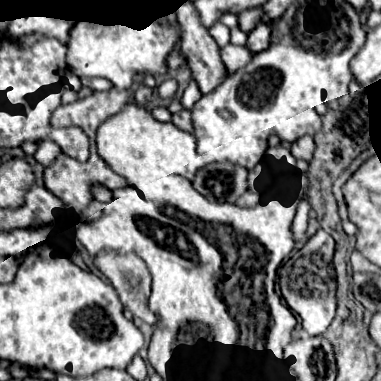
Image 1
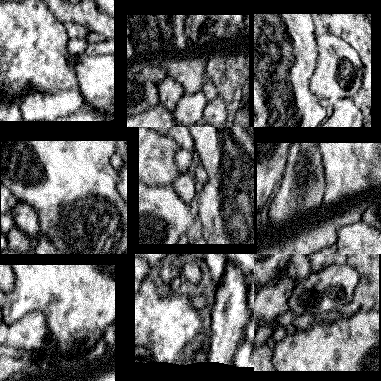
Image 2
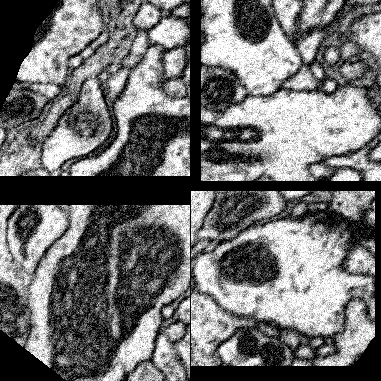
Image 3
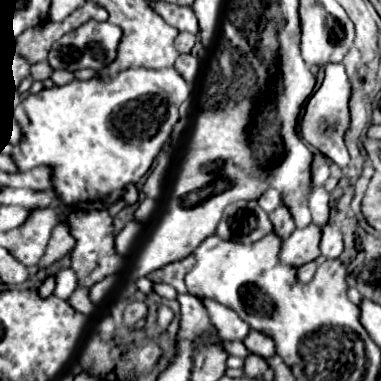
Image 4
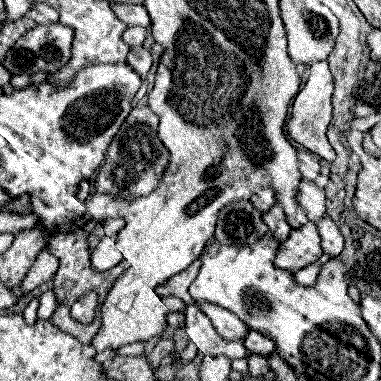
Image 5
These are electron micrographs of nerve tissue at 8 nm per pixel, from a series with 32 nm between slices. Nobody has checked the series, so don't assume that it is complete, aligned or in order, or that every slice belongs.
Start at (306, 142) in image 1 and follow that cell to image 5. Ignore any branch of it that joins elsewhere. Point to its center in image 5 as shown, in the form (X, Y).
(332, 241)

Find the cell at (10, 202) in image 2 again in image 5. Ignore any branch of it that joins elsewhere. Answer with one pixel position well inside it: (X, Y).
(227, 324)

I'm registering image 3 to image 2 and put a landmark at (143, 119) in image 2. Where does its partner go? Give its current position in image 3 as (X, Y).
(220, 58)

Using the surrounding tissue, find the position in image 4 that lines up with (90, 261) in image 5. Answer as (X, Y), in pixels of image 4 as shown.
(113, 246)

